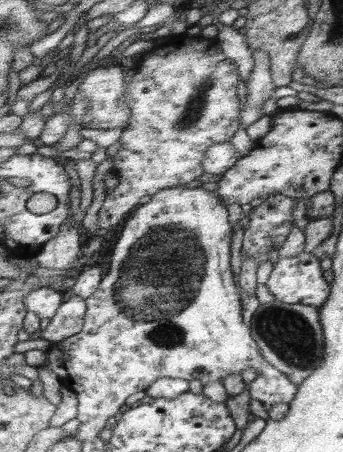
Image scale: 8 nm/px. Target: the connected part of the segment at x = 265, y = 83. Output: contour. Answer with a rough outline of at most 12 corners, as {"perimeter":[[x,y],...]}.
{"perimeter":[[256,49],[241,114],[246,128],[264,116],[260,108],[277,88],[269,52]]}

